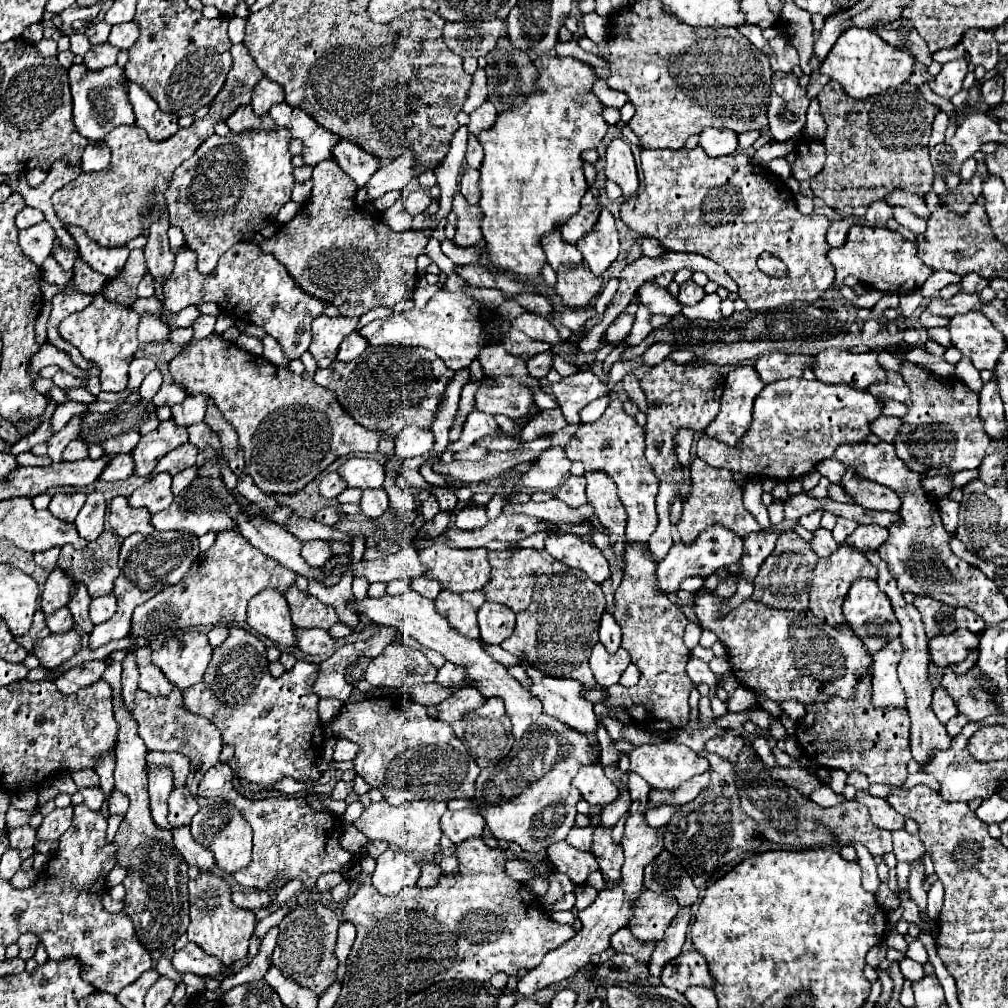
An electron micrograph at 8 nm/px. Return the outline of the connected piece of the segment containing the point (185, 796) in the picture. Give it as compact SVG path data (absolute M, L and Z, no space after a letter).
M185 786L173 788L171 796L169 796L169 824L171 828L181 828L181 826L189 826L191 818L197 814L199 806L197 800L191 796L191 792Z

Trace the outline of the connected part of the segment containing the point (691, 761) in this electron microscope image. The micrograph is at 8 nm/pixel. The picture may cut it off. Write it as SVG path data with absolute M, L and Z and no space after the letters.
M671 742L637 746L629 752L629 760L631 760L631 770L637 772L641 778L645 778L651 788L661 788L661 792L673 792L673 788L679 788L685 780L691 780L693 776L703 774L709 768L707 758L701 758L683 744L671 744Z

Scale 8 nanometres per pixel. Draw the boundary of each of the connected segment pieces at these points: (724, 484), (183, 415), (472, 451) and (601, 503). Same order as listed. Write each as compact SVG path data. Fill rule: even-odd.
M695 458L691 462L691 478L693 486L689 496L683 502L683 516L679 522L679 534L681 542L689 544L693 542L705 528L713 524L721 524L729 530L733 530L737 536L747 536L751 532L759 532L759 522L745 510L741 500L741 488L737 488L737 482L733 480L733 472L725 472L721 468L713 468L705 464L701 458Z
M205 394L199 396L187 396L187 400L183 400L181 404L175 404L171 408L173 412L173 422L177 426L191 426L191 424L199 424L205 418L205 410L207 410L207 402L209 398Z
M473 444L464 451L454 453L453 458L454 460L460 460L460 461L466 461L466 460L479 461L485 459L487 455L488 455L487 450L484 450Z
M585 472L587 478L587 500L593 504L599 522L609 528L609 538L615 544L613 552L623 554L623 534L627 524L627 514L623 510L621 500L617 500L617 488L613 488L613 480L605 476L605 472Z

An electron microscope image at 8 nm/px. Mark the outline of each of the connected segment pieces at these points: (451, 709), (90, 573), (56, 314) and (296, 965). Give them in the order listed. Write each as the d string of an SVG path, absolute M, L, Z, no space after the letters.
M467 686L463 690L459 690L457 694L449 696L447 700L443 700L441 704L437 704L437 720L445 722L445 724L455 724L465 714L479 708L483 702L485 702L485 696L481 696L481 692L477 692L477 688Z
M103 532L95 542L89 542L79 554L79 564L69 556L69 546L61 548L61 568L79 576L87 588L89 596L97 598L109 594L113 588L113 580L119 576L119 540L113 532Z
M69 292L69 294L57 294L53 300L51 300L51 314L49 314L49 322L47 322L47 338L53 346L57 346L59 350L65 350L73 364L87 370L89 368L89 362L83 360L81 352L79 350L73 350L73 344L69 344L67 340L61 338L61 334L57 332L61 320L65 320L65 316L73 314L83 310L87 304L91 304L93 296L91 294L79 294L79 292Z
M313 902L309 906L295 908L279 924L279 938L271 958L273 964L287 978L295 980L301 986L311 988L313 992L317 992L317 996L321 996L335 982L337 958L333 950L337 942L337 928L339 928L339 918L321 904Z

